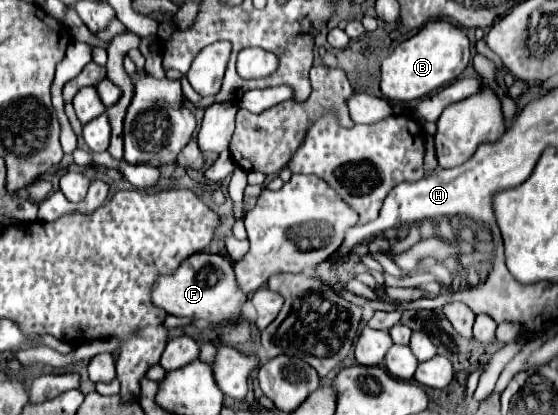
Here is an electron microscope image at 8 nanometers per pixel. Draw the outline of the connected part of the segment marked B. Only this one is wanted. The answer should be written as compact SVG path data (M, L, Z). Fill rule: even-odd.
M428 21L414 37L402 41L382 63L380 89L390 101L412 101L456 81L471 59L466 33L448 21Z

